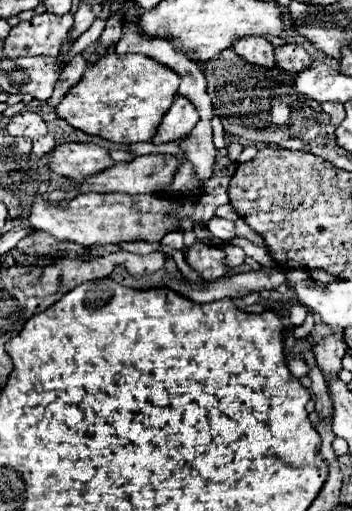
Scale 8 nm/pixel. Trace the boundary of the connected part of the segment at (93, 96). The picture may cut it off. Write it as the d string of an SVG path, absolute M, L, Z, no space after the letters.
M107 54L99 66L89 68L65 94L55 108L57 116L85 134L101 136L111 142L135 144L151 140L163 120L163 114L175 100L179 76L171 68L143 54Z

